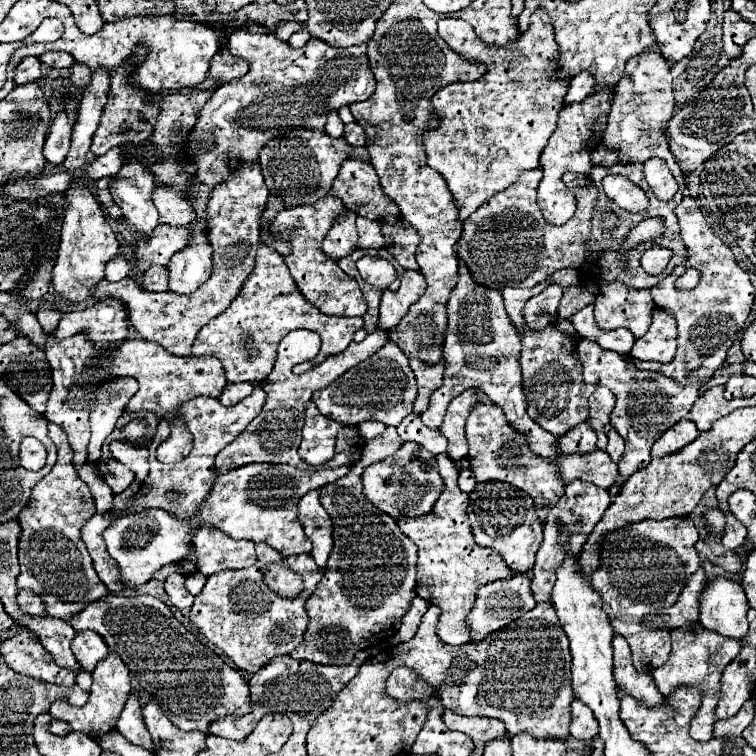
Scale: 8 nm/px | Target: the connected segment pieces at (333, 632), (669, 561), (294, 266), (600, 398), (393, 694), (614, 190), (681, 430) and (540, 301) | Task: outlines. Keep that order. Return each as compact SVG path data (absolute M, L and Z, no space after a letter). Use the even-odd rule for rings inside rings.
M387 426L377 439L365 443L359 465L353 465L349 475L321 489L321 505L333 519L335 545L327 561L325 577L305 603L309 627L301 645L291 653L293 659L321 665L345 665L351 663L353 653L381 645L383 635L387 641L397 633L401 615L415 595L417 545L405 537L395 523L371 523L367 515L363 515L361 521L361 509L365 507L361 475L365 467L393 455L402 444L396 428Z
M671 517L665 521L641 521L613 531L601 547L603 561L591 575L591 585L601 595L603 611L609 615L613 631L623 635L629 643L633 667L639 673L663 665L663 641L669 629L651 629L643 619L647 613L659 613L677 603L689 577L701 565L695 553L697 539L697 529L687 517ZM649 659L659 659L659 663L649 663Z
M327 195L325 199L319 199L311 205L299 205L299 207L287 207L279 211L271 223L269 233L279 235L281 239L287 239L291 253L285 255L285 265L289 267L299 291L307 301L311 301L315 307L319 307L327 315L345 315L345 317L361 317L367 311L367 301L353 277L349 277L335 259L327 257L321 249L321 243L329 229L333 227L335 219L345 215L347 207L341 199Z
M599 385L597 391L589 397L589 419L591 427L597 433L603 433L603 427L609 423L613 407L615 407L615 395L607 387Z
M397 667L387 679L387 695L399 703L409 703L415 699L429 699L433 691L429 691L429 687L425 687L425 683L421 683L421 679L417 679L409 669Z
M607 175L603 179L603 191L609 199L613 199L629 213L641 213L645 211L645 207L649 207L649 197L645 195L645 191L641 191L625 175Z
M681 419L677 425L669 427L651 447L651 455L653 457L661 457L661 455L669 455L673 451L679 451L681 447L685 447L687 443L691 443L695 437L699 435L699 429L695 427L693 421L689 419Z
M549 283L547 289L525 303L525 327L531 331L541 331L543 327L557 323L557 305L563 295L563 287L559 283Z

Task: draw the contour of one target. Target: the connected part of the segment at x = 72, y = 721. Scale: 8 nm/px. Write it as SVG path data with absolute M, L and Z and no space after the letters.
M109 653L91 673L93 675L93 685L89 691L89 701L85 703L85 707L69 707L67 703L53 703L53 709L49 711L51 717L55 719L63 719L65 723L69 723L71 731L81 731L85 735L89 735L91 739L97 739L99 734L106 733L114 728L121 714L121 709L131 693L131 673L125 667L125 663L115 655Z

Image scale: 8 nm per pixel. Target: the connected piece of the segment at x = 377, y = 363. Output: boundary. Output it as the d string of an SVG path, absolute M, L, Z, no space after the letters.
M387 341L377 353L373 353L369 359L361 361L359 365L343 373L329 387L315 391L313 403L325 417L337 419L347 425L357 425L365 419L375 419L385 425L399 425L401 419L407 413L411 413L415 395L417 381L409 365L409 359L405 357L405 353L401 353L397 343Z

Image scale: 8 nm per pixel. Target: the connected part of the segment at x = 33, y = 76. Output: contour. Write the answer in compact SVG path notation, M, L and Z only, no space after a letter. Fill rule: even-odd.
M25 57L15 69L15 83L17 85L33 83L33 81L39 81L41 75L43 75L41 61L37 57Z

